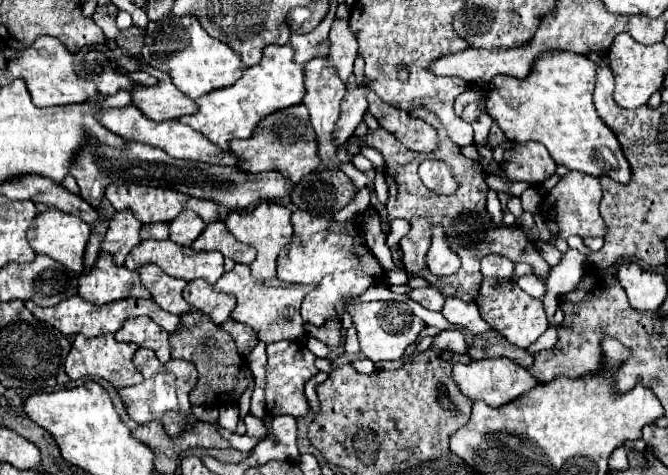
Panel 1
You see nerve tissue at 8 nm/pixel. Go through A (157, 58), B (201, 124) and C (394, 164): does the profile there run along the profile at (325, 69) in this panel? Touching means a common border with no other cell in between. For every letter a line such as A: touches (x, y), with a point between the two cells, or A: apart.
A: apart
B: touches (303, 83)
C: apart

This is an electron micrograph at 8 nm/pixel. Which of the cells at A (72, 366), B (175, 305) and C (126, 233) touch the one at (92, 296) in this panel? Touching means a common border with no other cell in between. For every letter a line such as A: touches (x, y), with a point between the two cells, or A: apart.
A: apart
B: touches (143, 286)
C: touches (112, 258)

